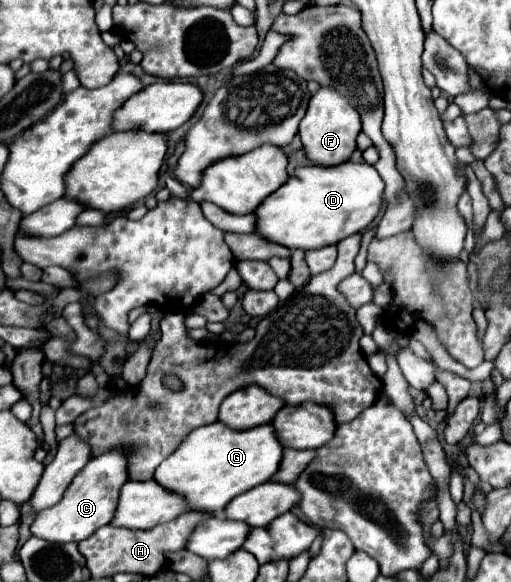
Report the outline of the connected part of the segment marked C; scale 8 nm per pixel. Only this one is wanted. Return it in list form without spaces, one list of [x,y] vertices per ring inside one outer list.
[[[109,451],[103,453],[95,459],[91,459],[87,463],[87,467],[83,467],[83,471],[79,471],[79,475],[75,475],[75,479],[71,481],[71,485],[67,487],[63,499],[49,507],[43,509],[33,525],[31,525],[31,535],[45,539],[49,543],[79,543],[83,539],[87,539],[89,535],[93,535],[99,527],[107,525],[113,519],[113,511],[115,511],[115,503],[117,503],[117,495],[121,485],[129,479],[127,477],[127,455],[123,455],[125,451]]]

